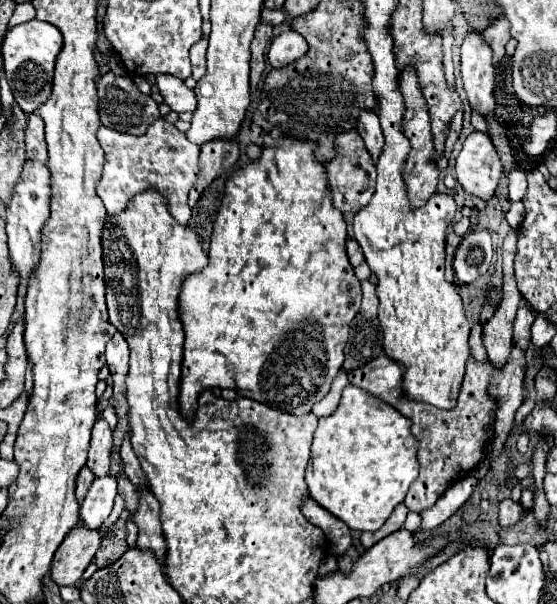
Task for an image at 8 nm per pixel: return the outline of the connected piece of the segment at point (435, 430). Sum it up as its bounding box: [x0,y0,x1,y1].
[349,355,495,511]

